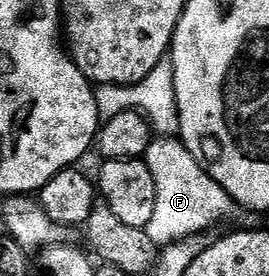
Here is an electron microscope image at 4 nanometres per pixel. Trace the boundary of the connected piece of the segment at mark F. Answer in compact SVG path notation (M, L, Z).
M154 139L149 149L145 151L143 159L145 165L151 170L151 178L155 178L155 215L144 229L154 246L174 244L176 240L182 240L188 236L208 233L210 231L208 228L215 227L220 220L231 219L236 212L239 212L237 201L229 197L227 190L223 190L223 186L219 186L215 178L211 178L211 174L206 172L204 166L189 153L180 139Z

